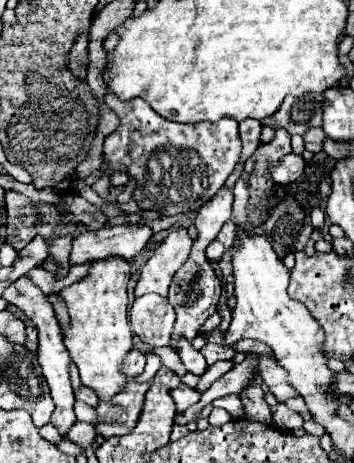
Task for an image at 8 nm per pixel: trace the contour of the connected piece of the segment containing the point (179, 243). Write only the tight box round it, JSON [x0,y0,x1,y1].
[136,228,192,296]

